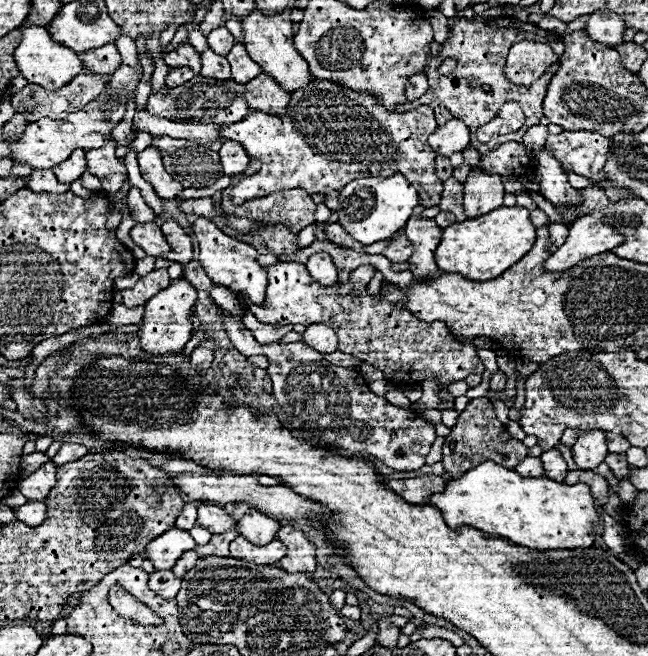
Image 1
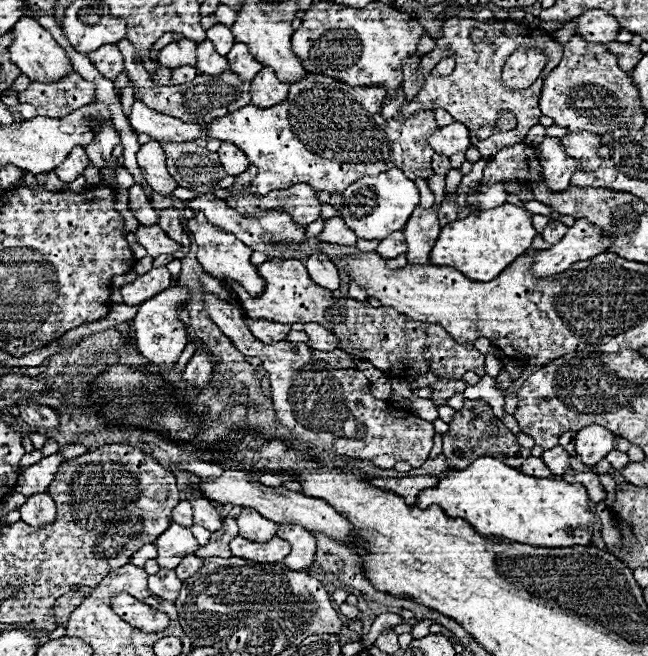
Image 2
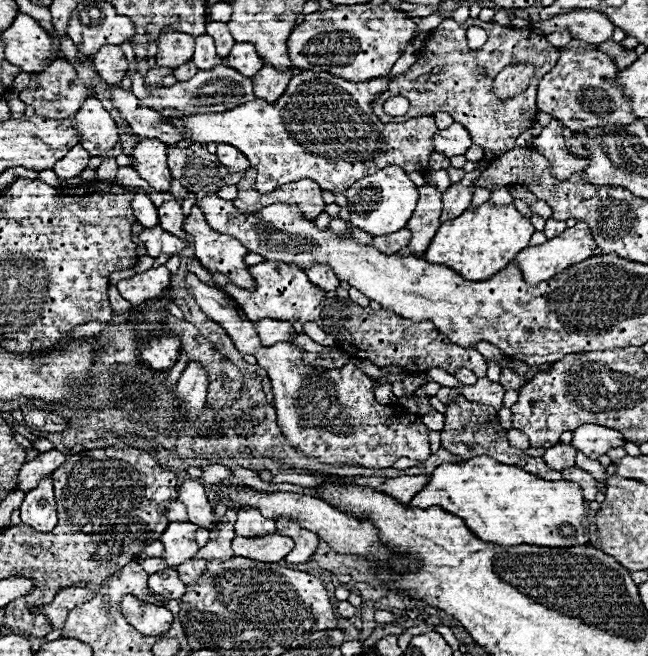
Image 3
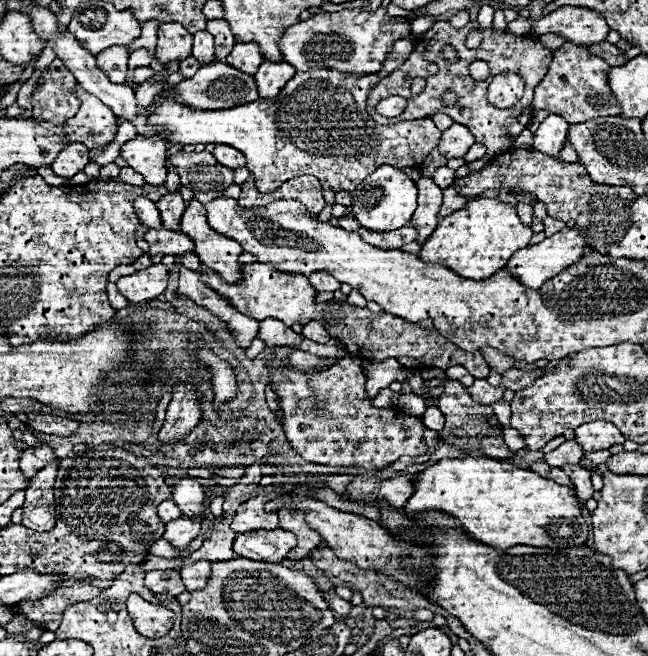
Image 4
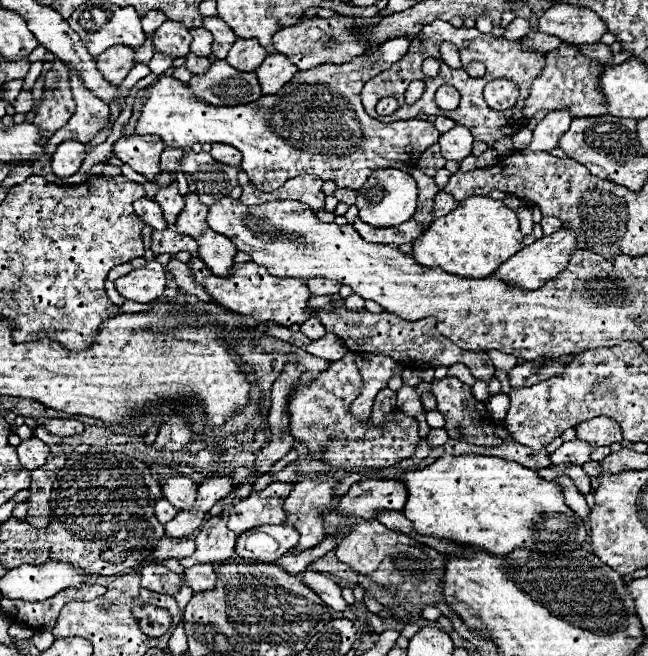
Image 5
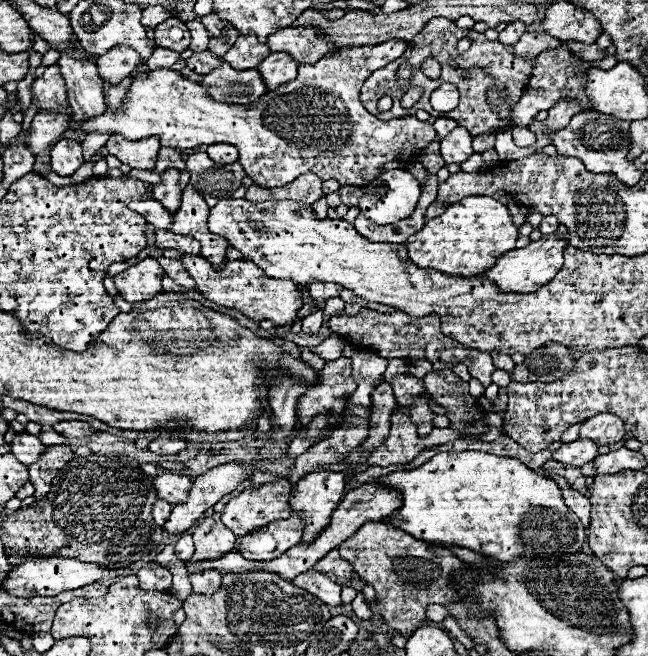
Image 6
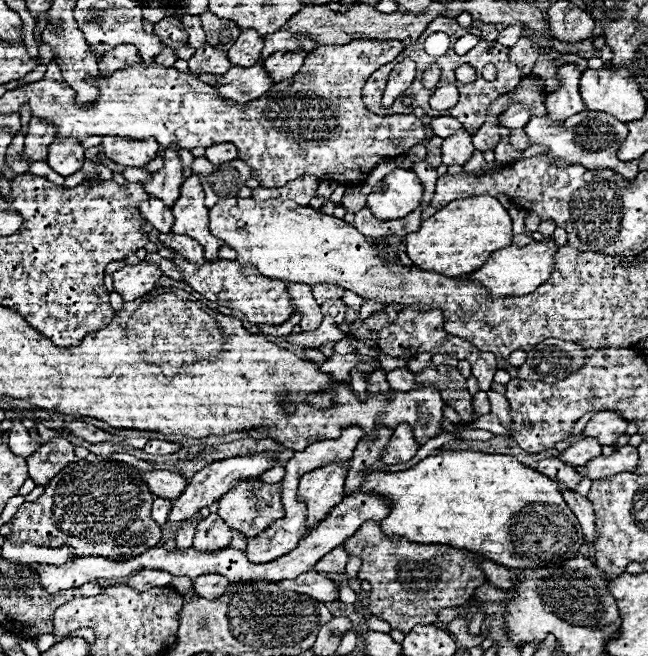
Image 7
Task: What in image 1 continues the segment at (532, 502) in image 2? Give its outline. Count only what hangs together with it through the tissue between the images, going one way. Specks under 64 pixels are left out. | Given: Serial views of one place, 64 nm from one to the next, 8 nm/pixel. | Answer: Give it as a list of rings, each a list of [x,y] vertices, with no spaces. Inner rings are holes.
[[[482,462],[472,468],[458,480],[448,480],[444,492],[432,494],[430,504],[436,506],[450,528],[458,530],[462,526],[472,526],[484,534],[498,536],[502,540],[510,540],[516,546],[526,546],[530,550],[574,550],[574,548],[590,548],[596,540],[596,526],[600,522],[594,498],[586,484],[560,484],[546,476],[540,478],[524,478],[514,470],[508,470],[496,462]]]

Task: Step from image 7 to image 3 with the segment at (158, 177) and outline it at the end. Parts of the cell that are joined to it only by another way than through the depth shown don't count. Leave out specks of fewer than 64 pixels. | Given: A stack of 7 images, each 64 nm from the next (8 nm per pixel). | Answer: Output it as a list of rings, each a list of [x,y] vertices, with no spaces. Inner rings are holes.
[[[180,200],[164,202],[164,204],[158,208],[158,216],[160,216],[160,226],[162,226],[164,230],[168,230],[170,234],[176,234],[176,236],[182,238],[182,240],[188,238],[188,234],[182,230],[184,214],[182,214]]]

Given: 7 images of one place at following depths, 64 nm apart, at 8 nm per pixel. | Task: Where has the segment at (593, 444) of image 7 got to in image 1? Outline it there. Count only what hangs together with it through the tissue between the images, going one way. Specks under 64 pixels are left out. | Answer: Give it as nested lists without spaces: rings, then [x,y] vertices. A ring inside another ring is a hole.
[[[548,450],[548,452],[542,452],[540,454],[540,460],[542,460],[542,468],[544,468],[544,474],[556,482],[564,482],[566,478],[566,472],[568,472],[568,466],[562,458],[562,454],[558,450]]]

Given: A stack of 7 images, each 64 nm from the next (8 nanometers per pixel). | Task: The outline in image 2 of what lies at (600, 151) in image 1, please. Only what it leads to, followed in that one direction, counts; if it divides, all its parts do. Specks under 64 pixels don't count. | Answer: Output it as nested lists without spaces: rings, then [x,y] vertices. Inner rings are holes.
[[[586,130],[570,132],[570,134],[560,138],[560,144],[564,146],[566,156],[580,162],[582,172],[592,172],[602,164],[598,148],[604,142],[602,142],[602,136],[598,136],[594,132],[586,132]]]

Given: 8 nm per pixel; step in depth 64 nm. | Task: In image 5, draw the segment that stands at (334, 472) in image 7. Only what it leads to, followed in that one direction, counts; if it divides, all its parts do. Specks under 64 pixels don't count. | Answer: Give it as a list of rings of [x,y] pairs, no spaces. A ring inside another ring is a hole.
[[[336,478],[328,480],[302,480],[294,484],[294,490],[284,502],[286,524],[292,524],[300,532],[300,542],[292,554],[302,550],[310,550],[318,546],[316,542],[324,540],[324,526],[320,522],[320,512],[316,506],[330,508],[330,500],[334,496],[334,486],[338,484]]]

